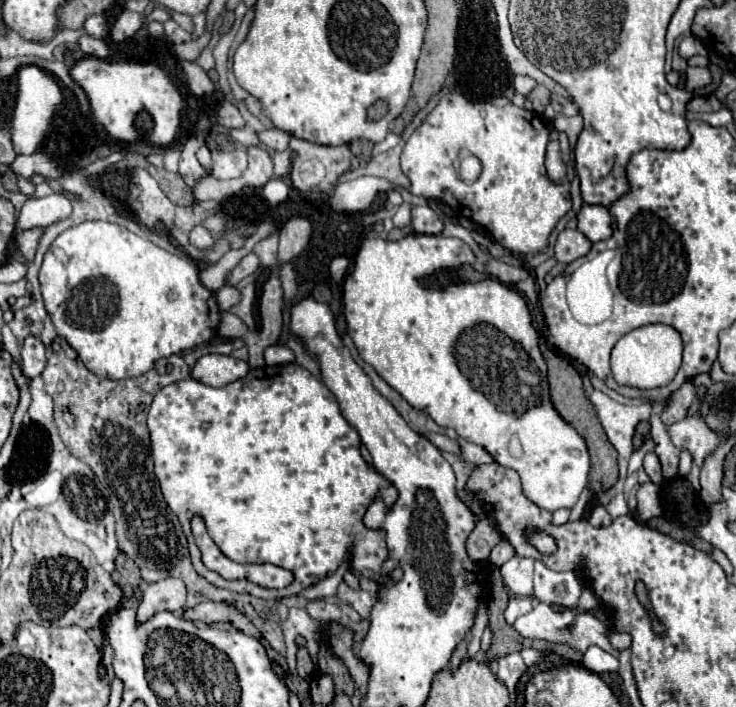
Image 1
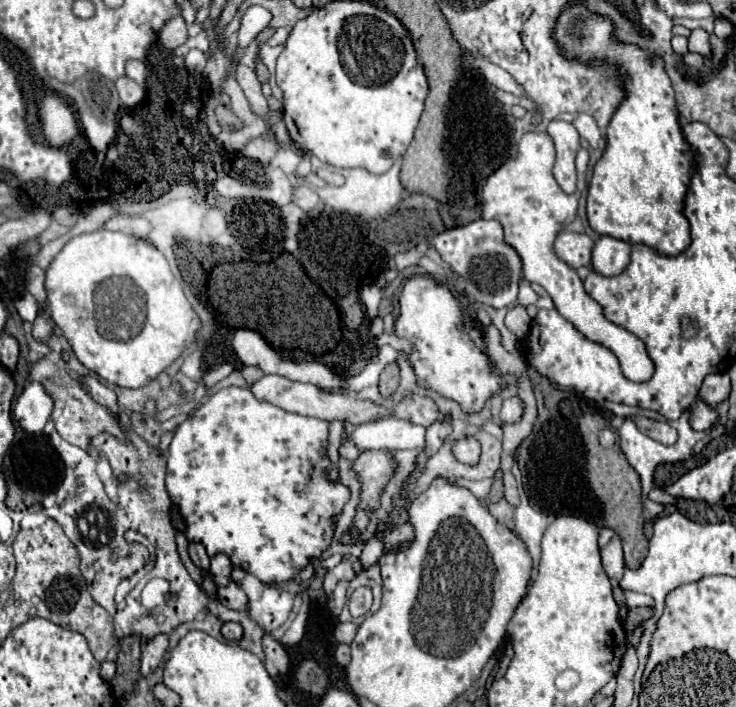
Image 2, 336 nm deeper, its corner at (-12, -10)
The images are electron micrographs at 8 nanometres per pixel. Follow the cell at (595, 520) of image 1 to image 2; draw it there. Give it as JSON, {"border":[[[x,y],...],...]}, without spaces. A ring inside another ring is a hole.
{"border":[[[600,529],[600,553],[602,553],[602,567],[608,577],[620,581],[624,575],[624,557],[622,557],[622,543],[620,537],[612,529]]]}

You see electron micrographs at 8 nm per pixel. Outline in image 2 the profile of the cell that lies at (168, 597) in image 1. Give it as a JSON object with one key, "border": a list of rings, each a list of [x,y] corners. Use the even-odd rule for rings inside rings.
{"border":[[[158,635],[154,637],[152,641],[148,641],[142,649],[142,665],[140,665],[140,671],[144,677],[150,677],[158,665],[162,663],[162,657],[168,649],[168,637],[166,635]]]}

